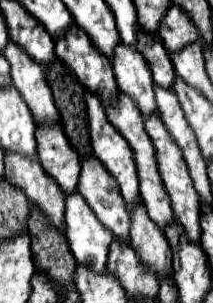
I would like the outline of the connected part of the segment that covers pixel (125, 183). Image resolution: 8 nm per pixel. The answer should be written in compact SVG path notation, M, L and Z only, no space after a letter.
M87 92L85 96L87 102L87 122L89 122L89 134L91 134L91 146L95 156L105 164L105 168L115 176L123 198L127 200L127 206L131 208L137 198L139 198L139 178L137 178L137 170L135 170L135 162L133 162L133 152L131 146L127 144L127 140L115 130L115 126L111 126L111 122L107 120L105 108L101 104L101 98L93 92Z

